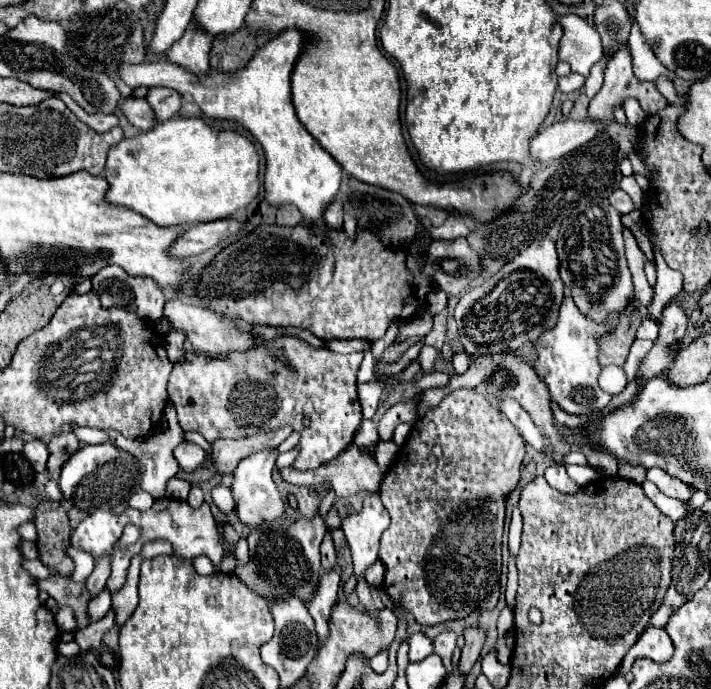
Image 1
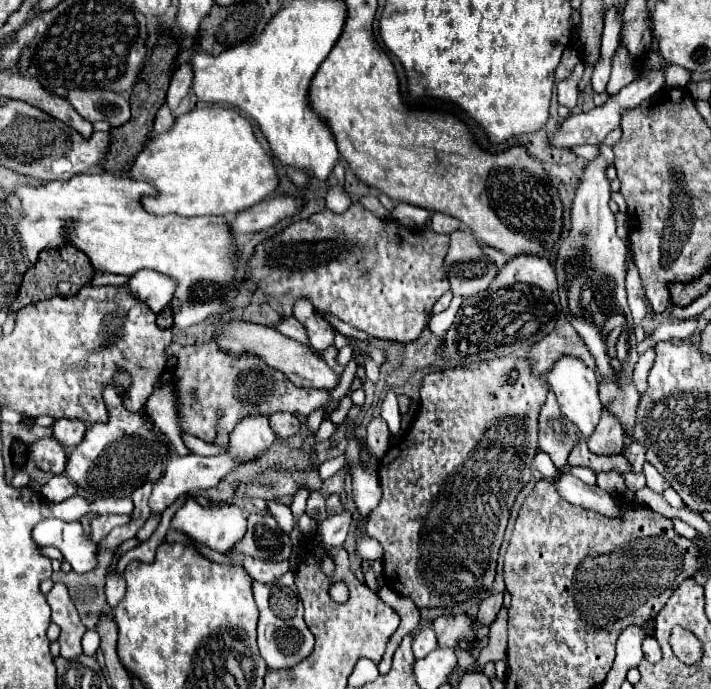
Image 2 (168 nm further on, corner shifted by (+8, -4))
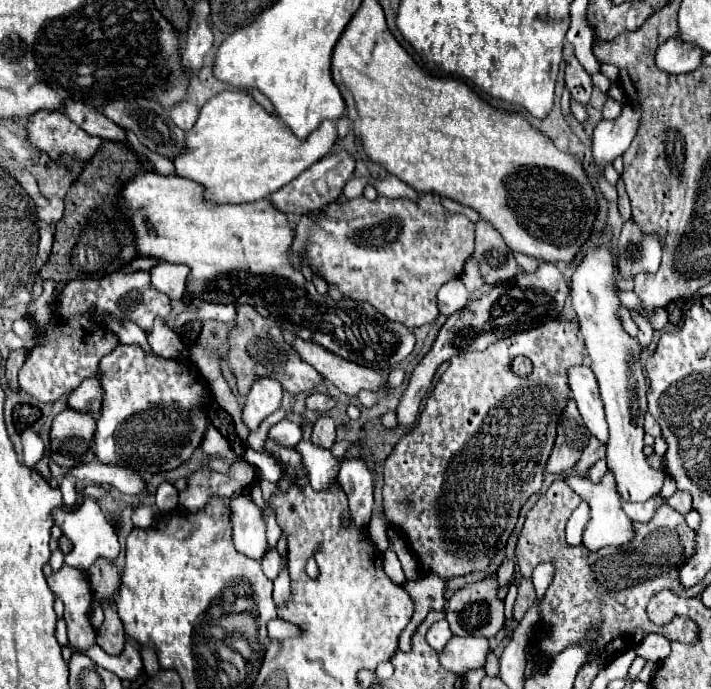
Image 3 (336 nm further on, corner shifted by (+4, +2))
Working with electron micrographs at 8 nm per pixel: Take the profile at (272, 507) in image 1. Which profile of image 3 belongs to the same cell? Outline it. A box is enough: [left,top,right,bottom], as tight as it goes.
[242,379,282,431]

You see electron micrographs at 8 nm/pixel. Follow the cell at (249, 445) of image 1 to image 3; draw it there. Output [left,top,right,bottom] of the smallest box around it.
[306,391,334,413]

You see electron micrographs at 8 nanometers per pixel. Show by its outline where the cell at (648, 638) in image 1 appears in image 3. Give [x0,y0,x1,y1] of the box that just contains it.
[636,635,670,663]

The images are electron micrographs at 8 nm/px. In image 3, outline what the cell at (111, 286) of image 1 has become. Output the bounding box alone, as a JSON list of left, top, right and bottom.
[150,261,190,299]

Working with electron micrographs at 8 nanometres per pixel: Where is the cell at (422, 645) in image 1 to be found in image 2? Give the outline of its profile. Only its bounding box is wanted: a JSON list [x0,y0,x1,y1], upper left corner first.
[412,627,438,659]

